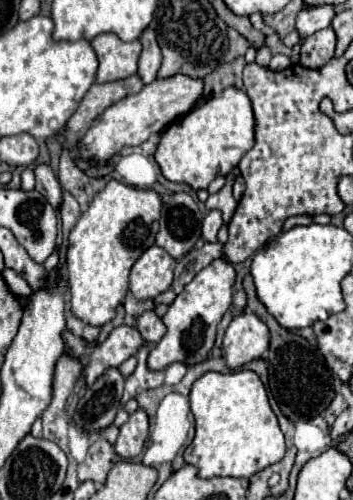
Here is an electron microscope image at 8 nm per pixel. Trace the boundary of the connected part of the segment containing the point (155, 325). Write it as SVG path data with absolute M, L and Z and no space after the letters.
M153 310L143 312L143 314L137 318L137 330L141 332L141 336L143 336L145 342L155 342L155 344L157 344L157 342L163 338L163 334L167 332L163 320L161 320Z

